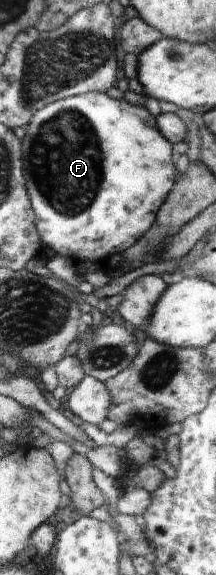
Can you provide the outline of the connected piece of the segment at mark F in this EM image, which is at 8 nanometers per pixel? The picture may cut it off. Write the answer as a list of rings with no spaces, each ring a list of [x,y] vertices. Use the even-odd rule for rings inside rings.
[[[89,92],[77,97],[57,100],[44,105],[28,124],[28,130],[23,140],[23,175],[26,177],[26,188],[30,197],[31,207],[36,217],[36,228],[47,247],[46,257],[63,257],[78,276],[83,277],[93,271],[115,273],[123,263],[123,253],[141,239],[159,215],[160,207],[171,191],[179,172],[176,169],[176,157],[171,150],[168,139],[160,132],[158,121],[144,107],[133,106],[125,100],[111,99],[103,92]]]

